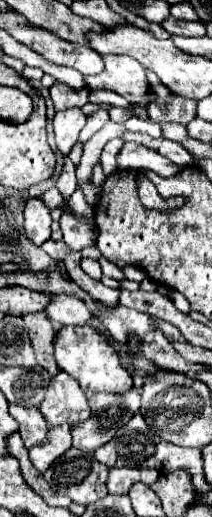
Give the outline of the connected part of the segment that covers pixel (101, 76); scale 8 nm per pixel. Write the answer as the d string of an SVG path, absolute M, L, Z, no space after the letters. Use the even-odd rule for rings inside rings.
M103 56L103 72L87 78L83 76L89 90L113 90L133 104L147 106L145 94L151 90L145 78L145 68L127 56Z

